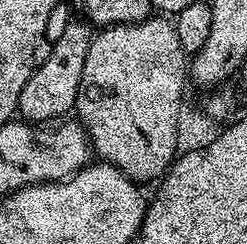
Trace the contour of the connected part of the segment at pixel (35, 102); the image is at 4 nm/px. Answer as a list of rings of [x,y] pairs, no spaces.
[[[79,19],[68,22],[63,27],[62,34],[53,38],[50,54],[44,59],[44,63],[35,67],[28,83],[24,83],[24,91],[20,91],[18,113],[27,122],[54,123],[73,110],[80,79],[84,75],[84,58],[88,56],[91,36],[91,26],[85,20]]]

